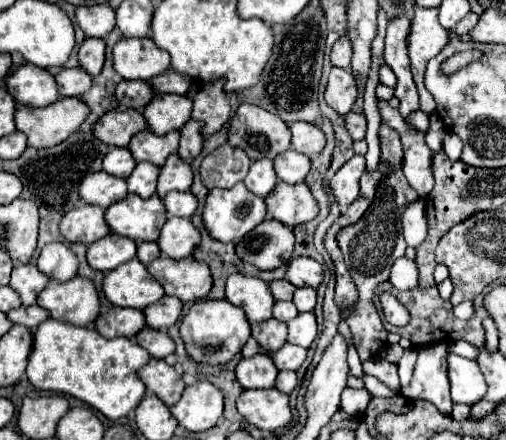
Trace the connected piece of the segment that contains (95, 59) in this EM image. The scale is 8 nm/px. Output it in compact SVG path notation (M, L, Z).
M86 38L84 44L78 50L78 60L80 66L90 74L96 76L102 72L104 66L104 56L106 56L106 42L102 38Z

